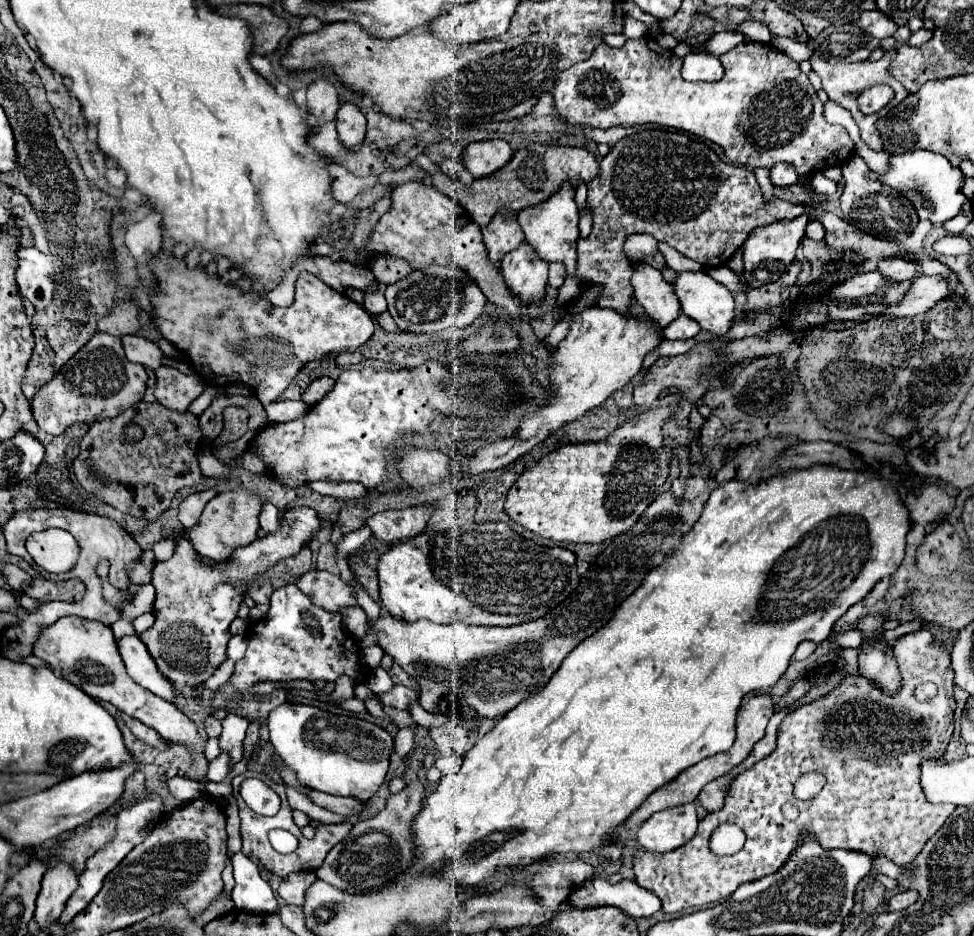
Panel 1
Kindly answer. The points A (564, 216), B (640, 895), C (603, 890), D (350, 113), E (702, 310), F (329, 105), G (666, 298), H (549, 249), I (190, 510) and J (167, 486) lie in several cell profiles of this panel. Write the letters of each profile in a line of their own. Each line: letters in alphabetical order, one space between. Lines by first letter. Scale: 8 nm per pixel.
A H
B C
D
E
F
G
I
J

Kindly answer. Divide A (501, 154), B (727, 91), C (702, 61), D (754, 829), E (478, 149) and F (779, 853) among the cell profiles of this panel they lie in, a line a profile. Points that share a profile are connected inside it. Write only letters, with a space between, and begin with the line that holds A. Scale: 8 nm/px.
A E
B
C
D F

